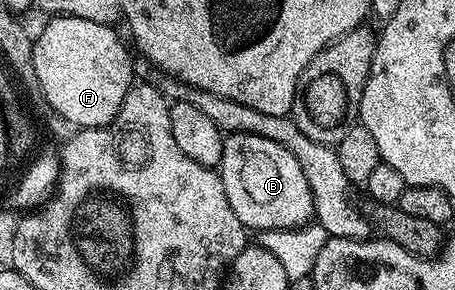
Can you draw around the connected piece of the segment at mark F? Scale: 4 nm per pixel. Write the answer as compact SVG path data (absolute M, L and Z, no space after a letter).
M76 16L50 17L51 21L34 37L33 66L36 67L37 81L47 99L47 108L64 116L76 129L100 128L109 123L121 110L125 94L133 87L131 80L131 56L123 40L112 25L93 22L89 18Z

